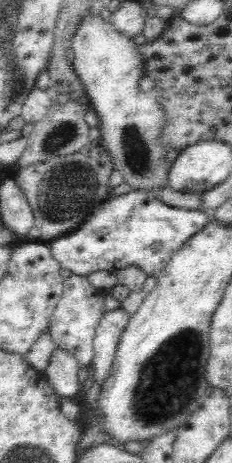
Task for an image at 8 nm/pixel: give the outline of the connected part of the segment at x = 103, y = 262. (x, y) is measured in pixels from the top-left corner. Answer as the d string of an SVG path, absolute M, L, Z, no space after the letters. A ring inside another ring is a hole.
M133 190L125 195L111 195L75 230L47 241L47 244L60 267L71 274L114 273L126 266L136 266L148 276L156 276L167 266L175 251L209 221L204 211L180 209L163 203L149 191ZM153 245L159 247L153 249Z

